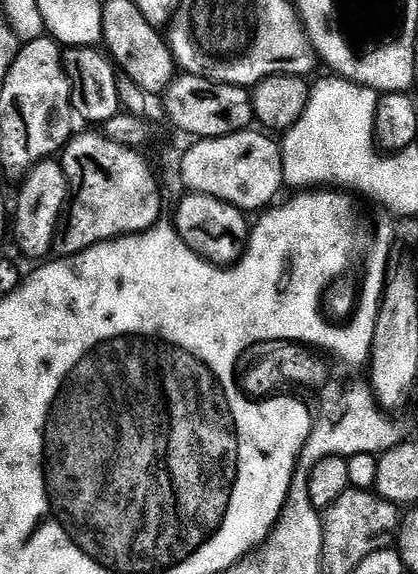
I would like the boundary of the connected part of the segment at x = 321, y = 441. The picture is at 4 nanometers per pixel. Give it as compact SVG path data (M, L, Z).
M362 384L345 394L341 407L333 419L325 418L314 421L313 431L309 433L307 444L301 449L301 456L297 460L297 467L293 473L298 483L308 483L313 466L319 464L319 460L327 460L331 456L339 456L343 459L354 458L356 454L382 455L394 446L393 430L385 426L382 411L373 399L373 391L368 385Z

